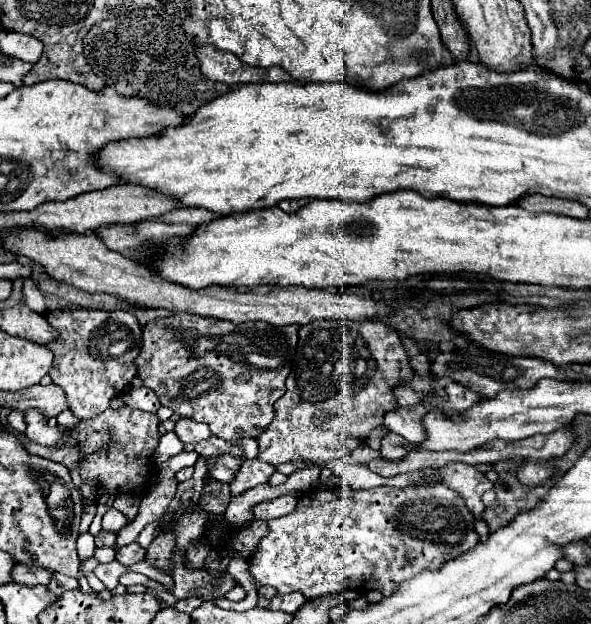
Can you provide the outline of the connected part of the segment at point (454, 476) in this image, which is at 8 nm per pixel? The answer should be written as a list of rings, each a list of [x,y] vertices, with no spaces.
[[[447,464],[441,470],[425,470],[425,474],[439,474],[443,478],[443,484],[457,490],[461,498],[465,500],[467,508],[473,512],[473,516],[481,516],[485,510],[485,504],[481,502],[481,494],[491,490],[493,484],[485,478],[483,472],[475,470],[469,464]]]

